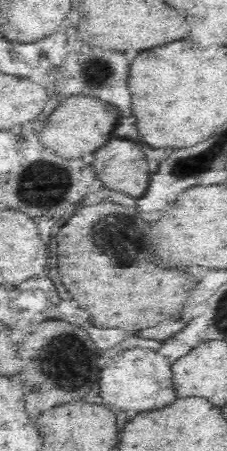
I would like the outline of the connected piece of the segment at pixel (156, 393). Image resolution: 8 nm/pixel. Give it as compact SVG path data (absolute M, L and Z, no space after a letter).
M127 349L121 351L119 355L113 357L113 361L101 371L99 387L101 387L101 397L103 405L107 409L121 409L121 411L149 411L149 409L159 409L177 399L175 389L173 389L173 364L167 361L160 353L155 353L151 349Z

